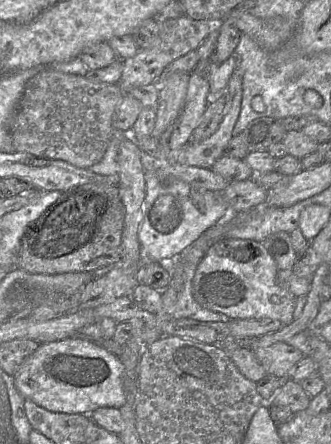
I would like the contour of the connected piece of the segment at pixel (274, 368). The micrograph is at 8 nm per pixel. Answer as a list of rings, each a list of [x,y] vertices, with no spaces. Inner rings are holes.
[[[285,342],[256,348],[254,354],[268,375],[282,380],[290,379],[293,367],[304,357],[300,350]]]

